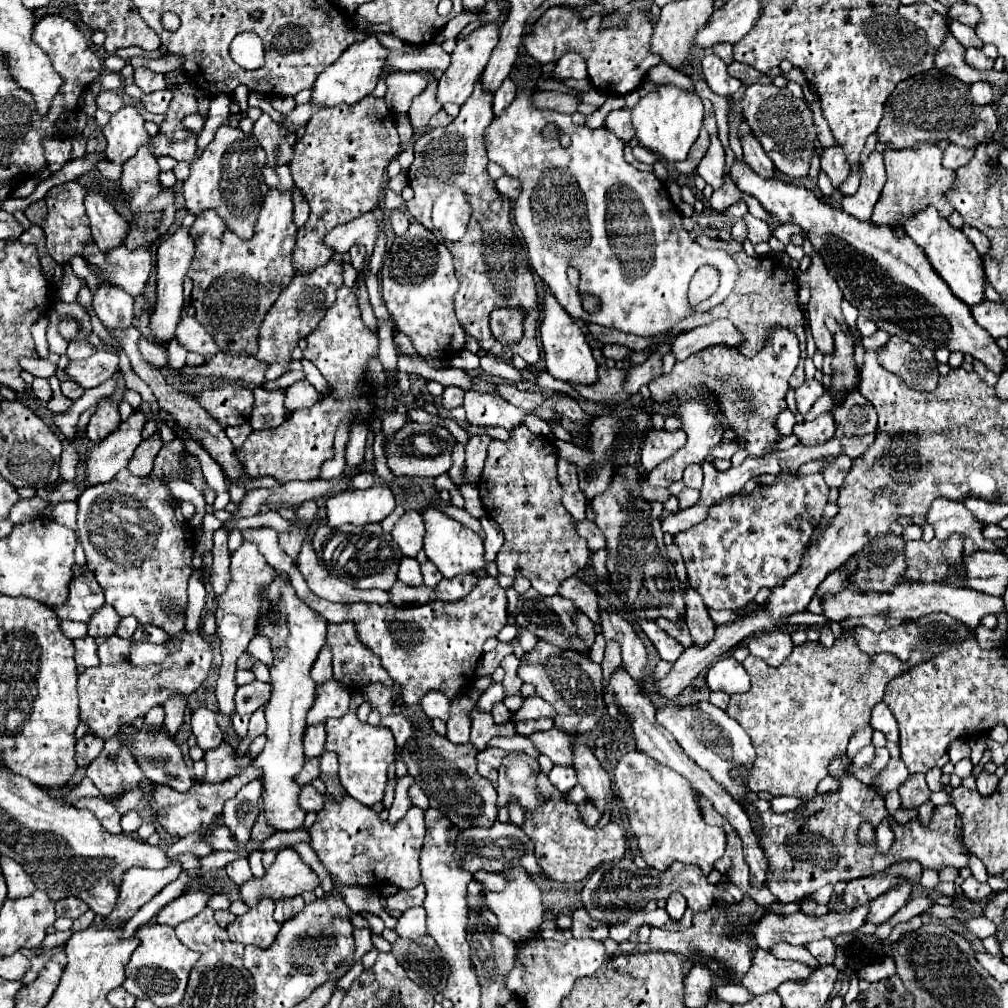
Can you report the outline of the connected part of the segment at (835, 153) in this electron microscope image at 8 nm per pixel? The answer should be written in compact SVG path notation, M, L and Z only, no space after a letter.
M839 145L829 147L829 149L823 151L823 155L821 155L821 169L829 175L829 179L831 179L835 189L839 189L839 185L851 173L851 169L847 167L847 155L843 155L843 149Z

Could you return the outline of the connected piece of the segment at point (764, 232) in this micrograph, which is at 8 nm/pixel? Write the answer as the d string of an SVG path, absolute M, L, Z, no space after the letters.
M749 212L745 214L744 221L748 228L747 238L753 245L763 241L767 242L769 240L771 232L767 222L755 218Z

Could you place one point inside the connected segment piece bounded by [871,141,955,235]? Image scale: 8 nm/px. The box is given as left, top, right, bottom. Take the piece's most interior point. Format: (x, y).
(915, 177)

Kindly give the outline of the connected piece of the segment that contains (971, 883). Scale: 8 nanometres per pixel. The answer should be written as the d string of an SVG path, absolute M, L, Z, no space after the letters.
M973 875L967 877L961 887L963 887L965 897L969 897L969 899L973 899L973 901L981 901L981 899L987 899L987 897L991 895L989 883L979 883Z

